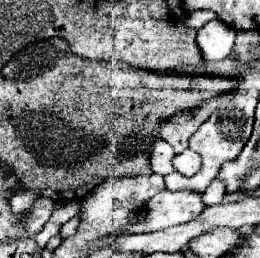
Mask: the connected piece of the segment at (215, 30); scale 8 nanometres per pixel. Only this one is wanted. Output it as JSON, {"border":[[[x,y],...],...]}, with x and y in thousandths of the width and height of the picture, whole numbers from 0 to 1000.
{"border":[[[804,81],[758,120],[758,167],[796,236],[873,229],[896,198],[904,112],[858,81]]]}

